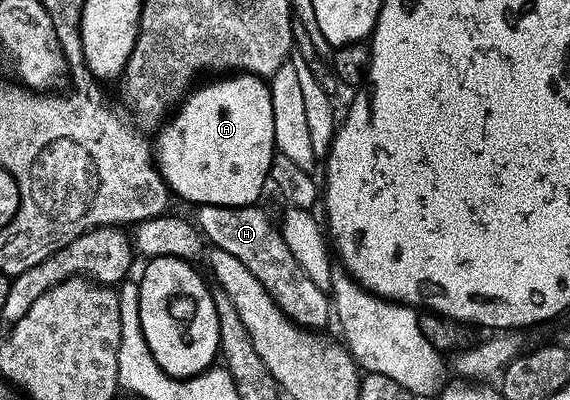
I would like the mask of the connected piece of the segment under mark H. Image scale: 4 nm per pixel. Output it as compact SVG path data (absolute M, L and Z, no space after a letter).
M202 203L196 208L197 219L195 218L195 223L201 235L213 247L231 253L231 257L239 257L239 261L243 261L243 265L247 265L247 269L259 279L263 289L267 289L267 293L276 301L283 314L293 320L298 327L325 329L325 326L331 323L331 299L326 288L315 285L315 281L311 281L311 277L307 277L307 273L303 273L303 269L299 269L299 261L295 261L295 257L291 257L291 249L287 249L278 224L274 220L272 223L268 213L260 211L259 208L260 206L257 205L252 207L220 207L219 205Z

